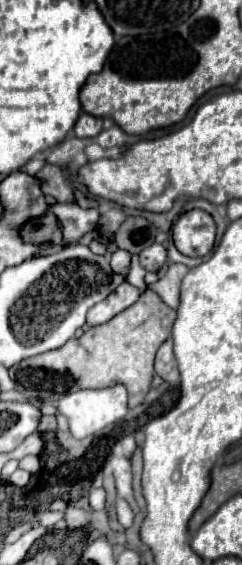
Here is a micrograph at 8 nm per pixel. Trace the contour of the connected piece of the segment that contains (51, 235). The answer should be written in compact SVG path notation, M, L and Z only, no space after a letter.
M44 215L40 219L32 219L22 227L22 237L32 243L46 243L46 245L58 245L62 239L60 223L54 215Z

